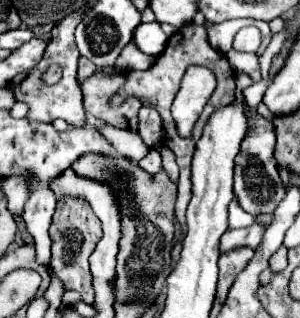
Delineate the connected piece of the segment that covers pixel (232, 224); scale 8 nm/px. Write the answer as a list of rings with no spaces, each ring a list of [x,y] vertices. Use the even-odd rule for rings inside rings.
[[[236,201],[230,203],[230,211],[228,211],[228,227],[230,227],[230,229],[248,227],[248,225],[254,225],[254,223],[258,223],[258,217],[256,217],[256,215],[246,213]]]

